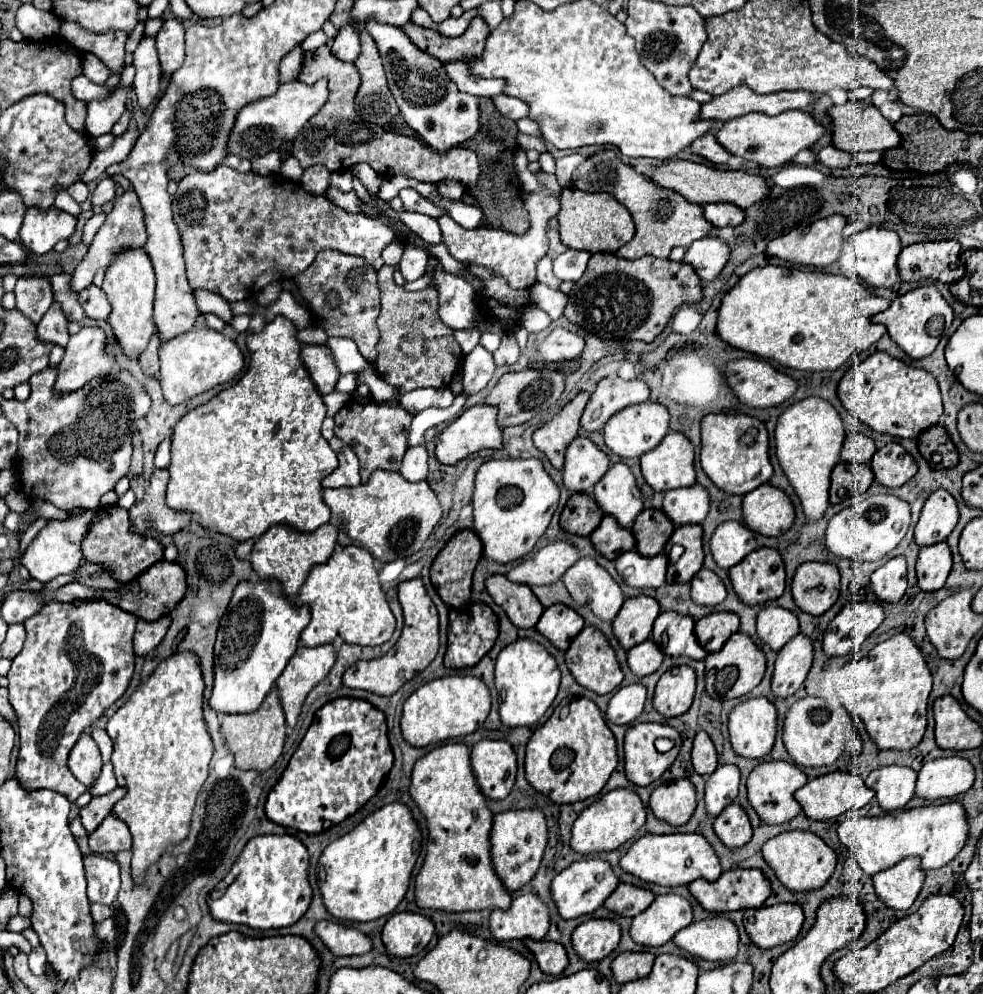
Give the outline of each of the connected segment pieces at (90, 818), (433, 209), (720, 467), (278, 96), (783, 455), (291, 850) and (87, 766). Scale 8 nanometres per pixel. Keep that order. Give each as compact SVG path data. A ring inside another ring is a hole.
M118 786L118 788L112 790L110 794L94 796L88 806L80 808L80 818L82 818L82 824L84 824L84 828L88 830L88 834L94 832L94 830L102 824L102 820L112 812L112 806L114 806L124 794L126 794L126 790Z
M402 188L398 196L400 196L406 212L418 212L418 214L426 214L432 218L440 218L440 216L448 214L444 208L440 208L440 206L432 204L430 200L426 200L424 196L420 196L418 190L414 190L414 188Z
M706 414L702 418L702 454L700 462L710 480L724 492L730 494L748 494L754 488L766 484L772 476L772 464L768 458L768 430L766 426L748 414ZM754 428L756 440L752 446L742 444L740 438Z
M298 80L280 84L280 90L270 98L262 98L260 102L252 102L238 112L238 120L234 122L234 130L230 132L230 154L252 160L256 156L264 156L270 150L276 150L284 140L294 140L302 126L322 108L322 102L328 100L326 82L320 80L314 86L302 84Z
M810 396L794 402L780 418L776 426L776 456L784 468L790 484L800 496L804 514L816 522L828 508L828 488L832 468L838 464L838 456L844 444L844 426L834 406L822 398Z
M292 834L254 836L234 862L228 876L210 892L208 906L214 918L228 924L246 924L250 928L286 928L296 924L312 902L308 882L310 854Z
M82 734L78 738L78 742L76 742L76 746L72 748L70 758L68 758L70 772L82 784L86 784L90 788L92 782L94 782L94 778L100 772L100 766L102 766L102 760L100 760L100 750L98 750L96 742L92 740L90 734Z

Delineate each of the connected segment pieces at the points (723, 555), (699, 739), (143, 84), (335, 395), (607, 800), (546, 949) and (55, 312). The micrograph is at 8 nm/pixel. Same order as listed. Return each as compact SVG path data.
M736 520L722 522L710 540L710 550L716 564L726 570L742 562L756 548L754 532Z
M698 732L694 738L692 764L694 764L694 770L702 776L712 774L718 766L718 752L716 752L714 742L710 740L710 736L706 732Z
M144 38L134 50L134 68L136 68L134 90L138 96L138 106L142 112L146 112L148 106L158 96L160 76L162 76L154 38Z
M330 392L330 394L324 394L324 404L328 408L328 416L334 416L346 402L348 402L348 394L342 394L342 392Z
M616 788L616 790L610 790L608 794L604 794L598 802L594 802L582 810L582 814L574 822L570 846L578 854L616 850L626 840L630 840L644 824L646 824L646 808L644 808L640 796L630 788Z
M526 938L524 942L534 952L534 958L538 960L542 972L558 976L568 966L568 954L562 944L550 940L532 940L532 938Z
M54 302L50 306L50 310L44 314L42 322L36 328L38 340L42 342L50 342L50 344L58 344L58 346L66 346L68 342L68 320L62 314L60 306Z

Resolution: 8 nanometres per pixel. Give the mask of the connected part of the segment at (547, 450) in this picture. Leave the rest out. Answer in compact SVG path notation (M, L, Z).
M580 392L550 422L546 422L534 432L536 448L542 450L552 462L552 466L558 470L562 470L564 466L564 452L568 444L578 436L580 416L584 412L588 398L590 398L588 392Z

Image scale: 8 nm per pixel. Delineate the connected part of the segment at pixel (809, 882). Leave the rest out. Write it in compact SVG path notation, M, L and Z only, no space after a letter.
M792 830L792 832L782 832L768 840L762 848L762 854L766 862L776 870L776 876L780 882L794 892L806 892L806 890L816 890L826 884L826 880L832 876L834 866L836 866L836 852L814 832L808 830Z

